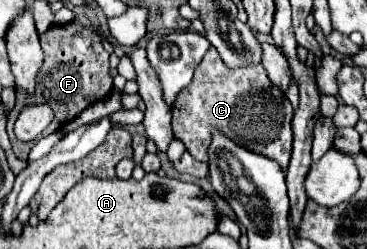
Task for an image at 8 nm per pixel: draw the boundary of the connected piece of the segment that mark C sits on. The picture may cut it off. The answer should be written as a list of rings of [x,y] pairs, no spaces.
[[[210,47],[194,71],[192,85],[182,89],[172,105],[172,127],[174,137],[180,139],[198,161],[208,161],[212,133],[220,131],[236,145],[274,159],[282,171],[286,171],[292,153],[292,115],[294,109],[286,93],[276,89],[262,65],[228,69],[216,49]]]

